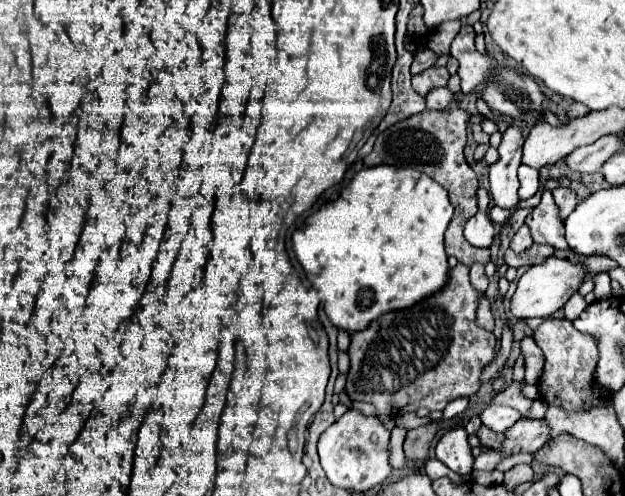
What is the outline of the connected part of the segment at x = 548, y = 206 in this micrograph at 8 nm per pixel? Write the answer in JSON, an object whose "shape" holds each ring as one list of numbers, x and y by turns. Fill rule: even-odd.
{"shape":[[543,192,539,206,531,210,525,224,531,230,531,238,537,244,551,244,561,250,569,250,563,234,563,222,559,218,559,208,551,196,551,192]]}

